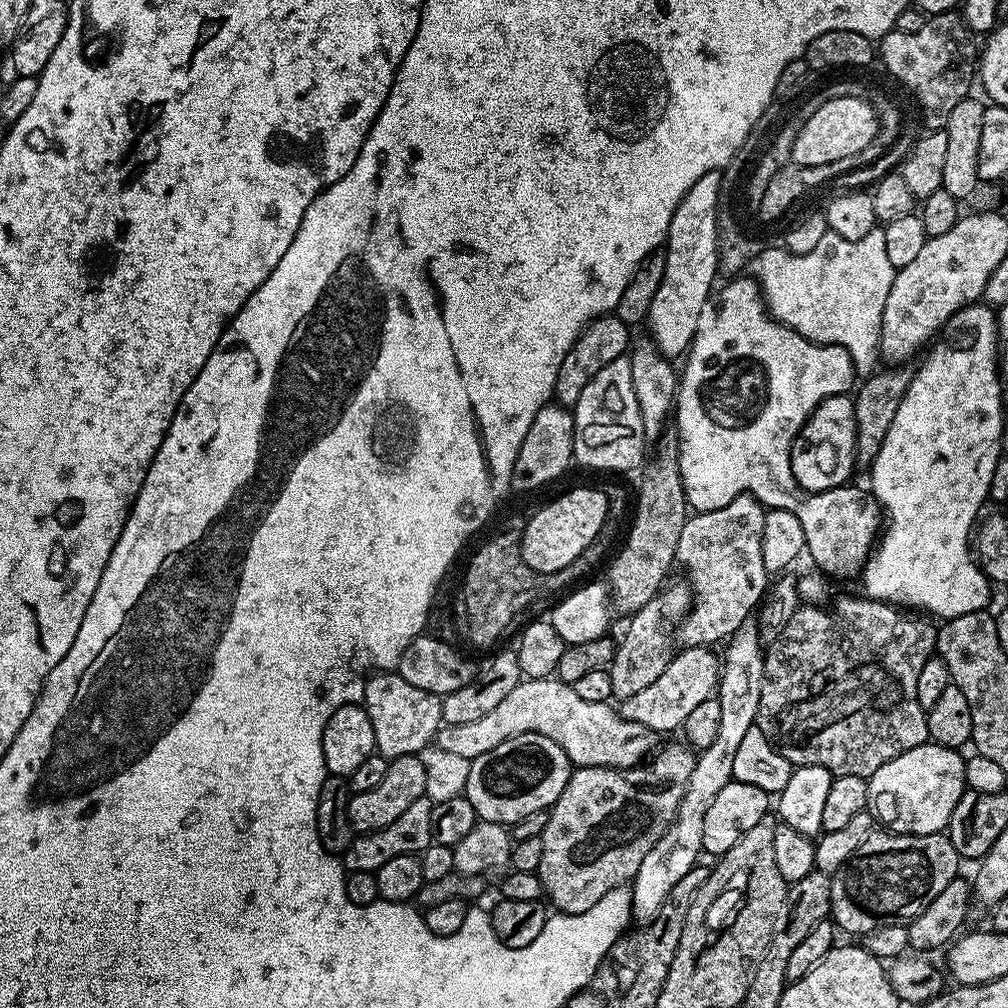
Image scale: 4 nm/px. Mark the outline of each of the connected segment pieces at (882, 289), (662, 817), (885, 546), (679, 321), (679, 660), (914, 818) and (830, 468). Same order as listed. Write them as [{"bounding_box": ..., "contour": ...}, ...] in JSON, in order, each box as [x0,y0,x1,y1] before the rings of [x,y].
[{"bounding_box":[747,226,896,378],"contour":[[[877,226],[866,234],[866,238],[847,240],[829,231],[810,250],[810,254],[796,256],[783,246],[765,247],[760,256],[748,263],[747,271],[751,279],[757,281],[764,303],[768,305],[768,315],[797,334],[821,346],[844,348],[856,366],[856,375],[867,378],[877,371],[880,359],[880,331],[882,330],[882,310],[886,310],[886,294],[896,277],[896,268],[890,266],[886,254],[886,238],[883,227]]]},{"bounding_box":[538,743,697,914],"contour":[[[679,743],[668,744],[665,748],[663,745],[655,755],[635,768],[576,768],[573,771],[562,794],[558,794],[551,808],[547,809],[548,821],[539,834],[542,862],[538,875],[547,903],[557,913],[582,914],[590,910],[598,898],[627,885],[636,875],[638,866],[642,866],[642,858],[654,850],[658,838],[662,838],[676,816],[686,794],[690,770],[696,765],[697,753],[687,743]]]},{"bounding_box":[862,302,1005,621],"contour":[[[984,302],[969,304],[966,308],[958,309],[950,317],[948,323],[944,325],[938,339],[931,345],[931,348],[932,350],[929,352],[928,357],[924,360],[924,365],[920,369],[917,367],[913,371],[910,386],[902,398],[902,406],[898,406],[898,414],[894,414],[894,422],[890,422],[890,430],[886,430],[886,442],[882,442],[882,450],[878,450],[874,462],[870,465],[870,472],[872,472],[872,488],[870,487],[870,492],[871,495],[875,496],[876,503],[880,505],[883,515],[886,517],[886,527],[883,529],[878,543],[871,549],[869,560],[862,569],[862,577],[864,576],[863,595],[867,599],[883,600],[893,606],[909,604],[912,608],[921,608],[924,611],[921,613],[931,614],[933,617],[940,616],[939,619],[945,621],[952,620],[954,617],[961,616],[962,614],[982,612],[989,607],[988,588],[990,589],[990,581],[980,571],[979,563],[974,559],[974,552],[970,544],[968,548],[968,535],[971,532],[973,535],[974,525],[981,515],[980,507],[983,506],[984,500],[987,501],[989,499],[991,479],[994,478],[995,466],[1002,457],[1000,439],[1004,436],[1005,389],[1000,383],[1000,369],[998,367],[997,313]]]},{"bounding_box":[646,171,722,358],"contour":[[[719,171],[701,172],[698,182],[690,186],[678,210],[674,210],[674,218],[668,227],[666,274],[662,278],[662,286],[658,286],[658,294],[654,294],[654,302],[650,302],[646,329],[656,349],[669,358],[680,358],[687,353],[698,330],[702,306],[706,306],[718,280],[716,233],[717,211],[722,204],[720,182]]]},{"bounding_box":[618,647,722,734],"contour":[[[711,647],[685,648],[677,651],[671,662],[662,670],[658,682],[650,682],[646,690],[641,690],[639,694],[634,694],[631,698],[619,701],[618,711],[630,722],[638,722],[646,726],[651,732],[663,734],[679,729],[686,722],[690,715],[690,710],[713,699],[717,691],[720,674],[722,671],[722,660],[716,656]]]},{"bounding_box":[867,743,966,836],"contour":[[[926,743],[914,746],[914,750],[906,750],[906,754],[898,754],[886,766],[878,766],[873,776],[867,777],[868,808],[877,821],[880,820],[890,832],[905,832],[908,836],[943,833],[950,822],[950,814],[954,814],[954,806],[966,791],[964,783],[965,757],[955,748],[947,748],[941,744]]]},{"bounding_box":[792,395,856,492],"contour":[[[851,395],[826,398],[812,411],[812,417],[801,426],[800,432],[792,443],[792,473],[801,489],[808,492],[828,492],[831,488],[843,489],[852,476],[856,463],[856,419],[854,418],[854,399]]]}]

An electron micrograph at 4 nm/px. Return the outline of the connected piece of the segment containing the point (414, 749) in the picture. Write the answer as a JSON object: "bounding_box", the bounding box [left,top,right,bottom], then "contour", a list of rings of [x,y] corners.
{"bounding_box":[362,670,444,760],"contour":[[[380,670],[369,675],[364,682],[362,706],[368,712],[370,726],[374,726],[376,752],[389,760],[423,753],[423,748],[435,741],[442,727],[444,715],[440,701],[441,697],[430,690],[418,690],[418,686],[406,682],[399,671]]]}

